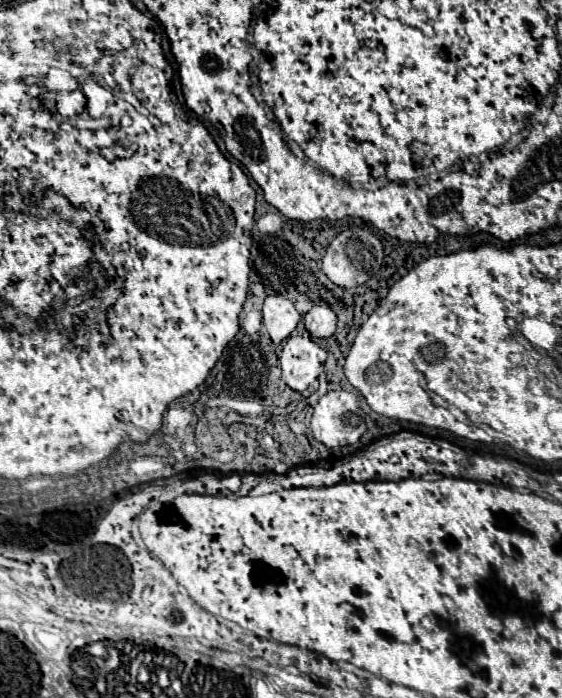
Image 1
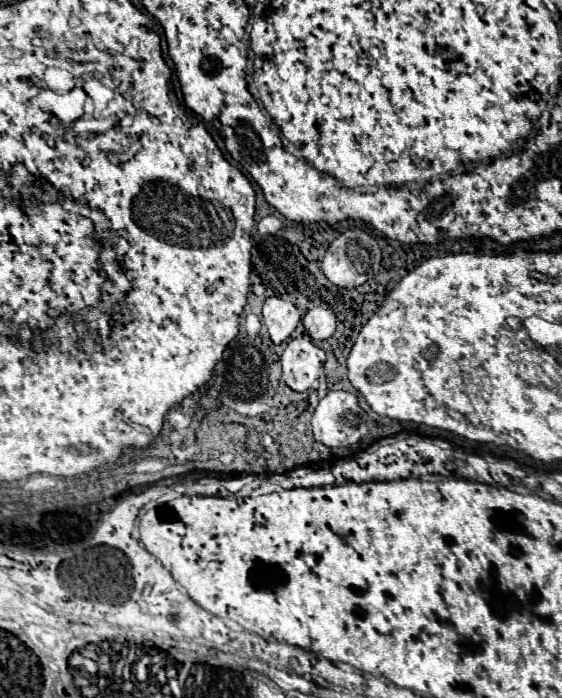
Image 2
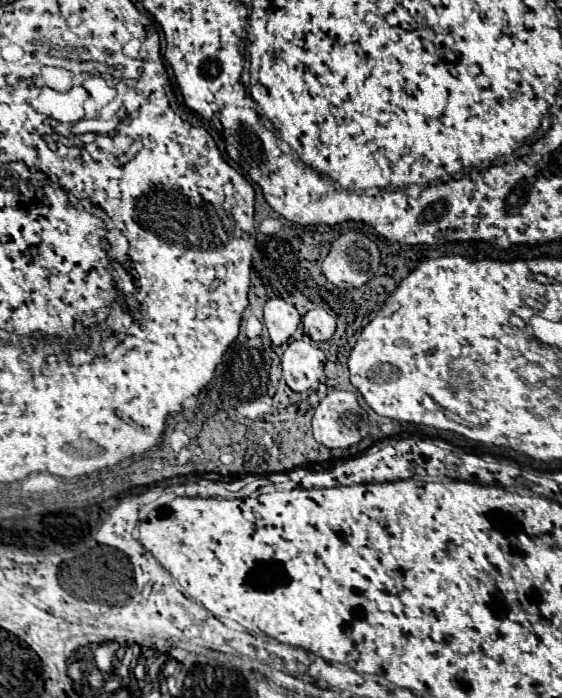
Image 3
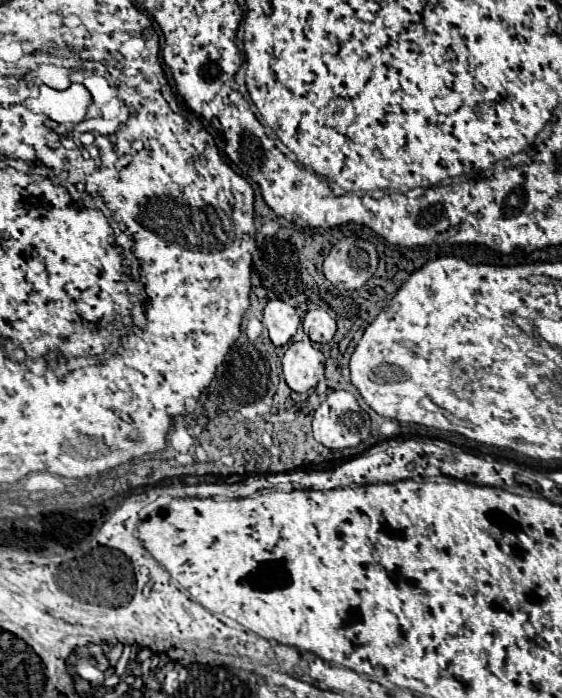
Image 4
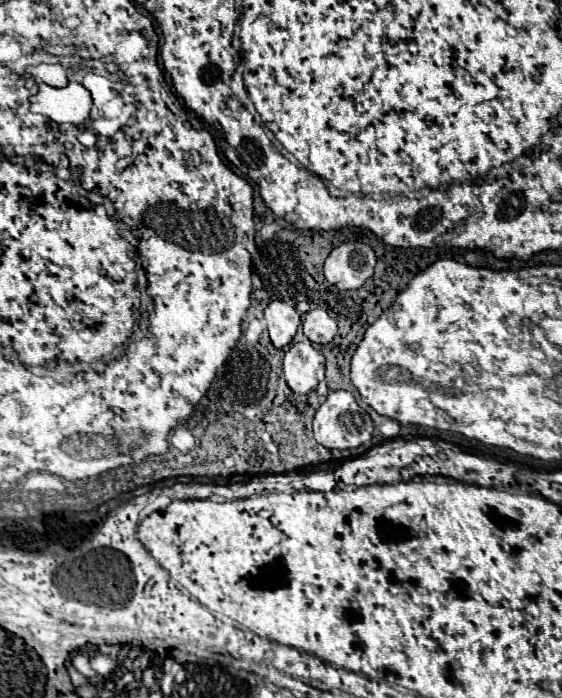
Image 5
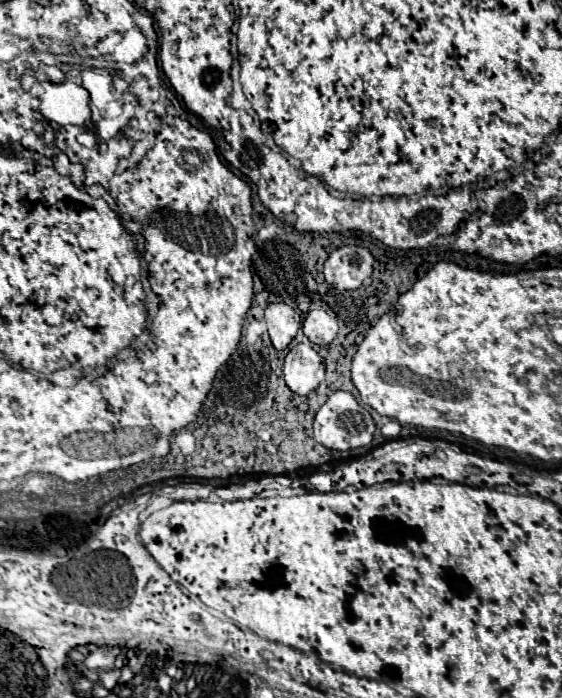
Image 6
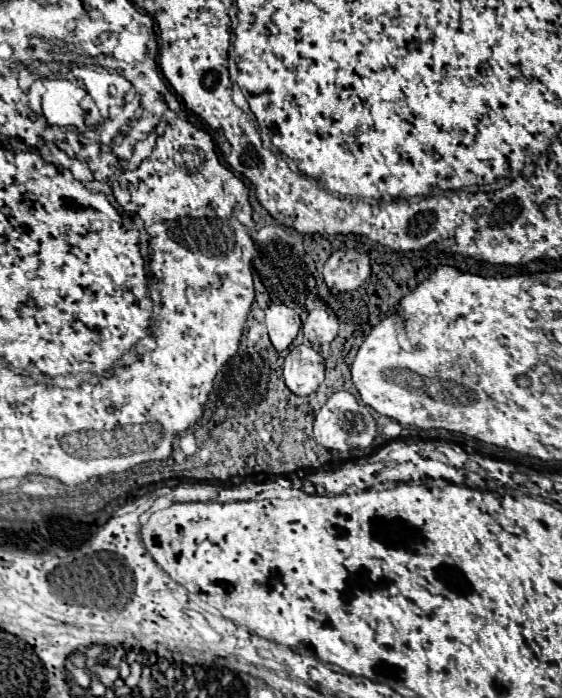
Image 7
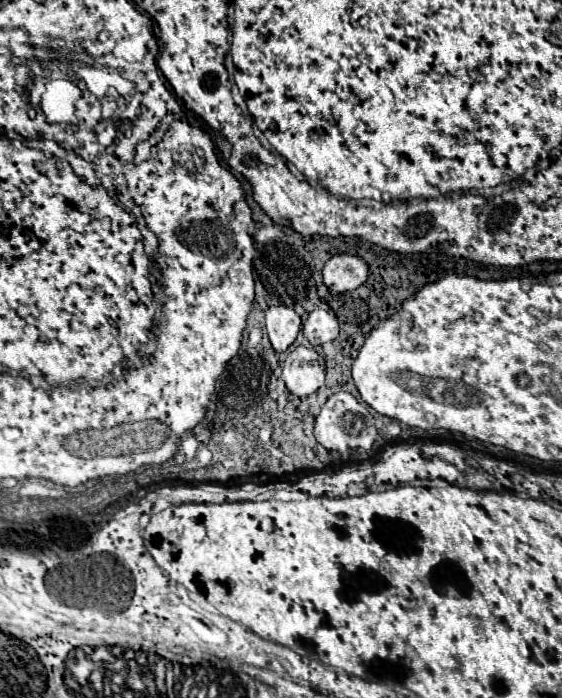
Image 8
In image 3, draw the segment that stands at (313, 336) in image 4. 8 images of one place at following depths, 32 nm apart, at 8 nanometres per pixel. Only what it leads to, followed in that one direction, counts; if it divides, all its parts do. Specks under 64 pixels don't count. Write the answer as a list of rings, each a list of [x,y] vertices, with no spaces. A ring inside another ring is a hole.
[[[316,306],[304,314],[302,324],[304,324],[304,332],[312,340],[324,342],[330,340],[336,330],[336,314],[328,306]]]

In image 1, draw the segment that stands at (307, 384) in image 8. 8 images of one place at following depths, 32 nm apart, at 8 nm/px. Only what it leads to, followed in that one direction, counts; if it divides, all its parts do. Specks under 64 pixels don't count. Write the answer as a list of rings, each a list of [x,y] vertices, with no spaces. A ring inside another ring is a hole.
[[[294,334],[284,342],[280,354],[282,380],[298,392],[304,392],[324,372],[326,350],[322,350],[310,336]]]

